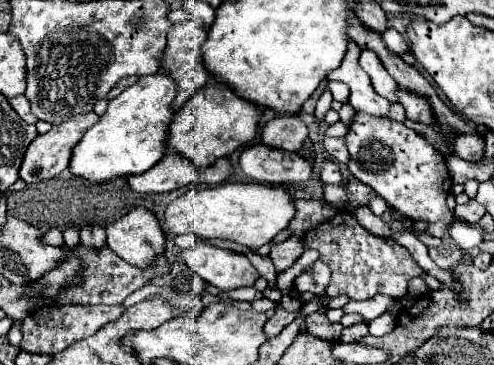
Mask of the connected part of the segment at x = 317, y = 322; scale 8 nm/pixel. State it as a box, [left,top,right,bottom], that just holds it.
[306,313,342,341]

